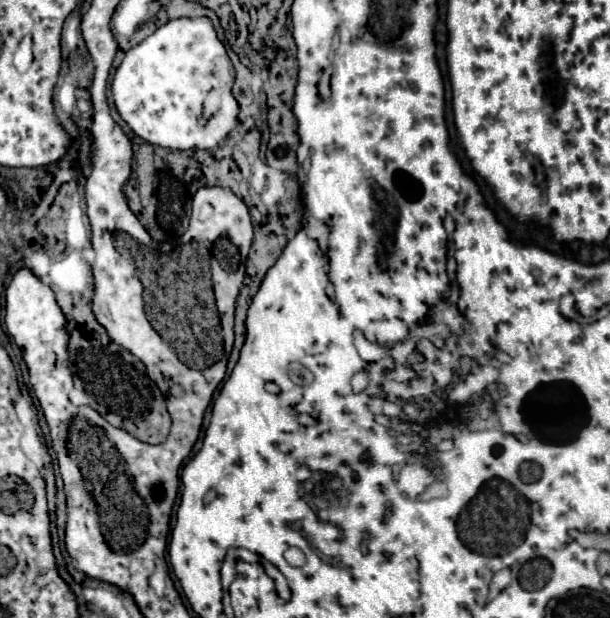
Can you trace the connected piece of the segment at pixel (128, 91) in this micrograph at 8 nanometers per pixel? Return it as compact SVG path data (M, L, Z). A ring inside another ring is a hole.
M199 16L169 20L157 28L155 34L147 36L141 44L131 48L113 76L111 92L121 118L137 136L149 144L157 144L169 150L213 150L221 146L239 124L239 104L231 94L233 82L235 68L227 56L225 44L219 40L211 20L207 16ZM213 90L217 90L217 112L205 112L205 102Z

